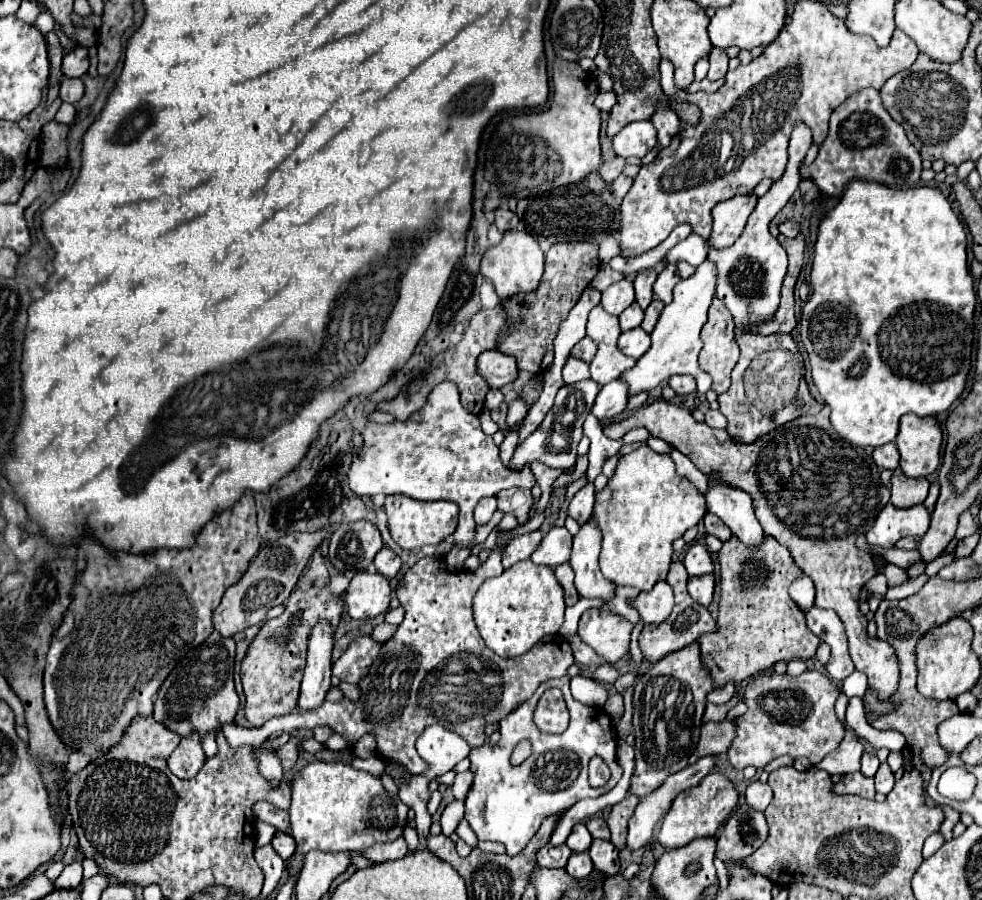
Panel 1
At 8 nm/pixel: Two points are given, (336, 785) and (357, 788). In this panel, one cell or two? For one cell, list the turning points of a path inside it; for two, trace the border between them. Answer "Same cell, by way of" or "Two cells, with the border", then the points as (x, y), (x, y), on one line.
Same cell, by way of (336, 786)

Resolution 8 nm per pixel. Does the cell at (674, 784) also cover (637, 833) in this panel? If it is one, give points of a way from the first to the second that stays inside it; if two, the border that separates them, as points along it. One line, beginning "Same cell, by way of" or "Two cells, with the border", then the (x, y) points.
Same cell, by way of (650, 809)

